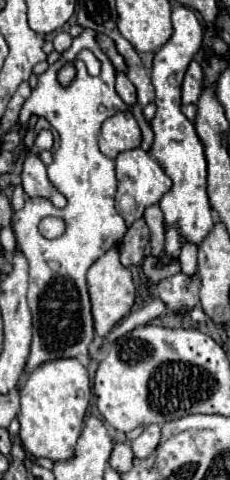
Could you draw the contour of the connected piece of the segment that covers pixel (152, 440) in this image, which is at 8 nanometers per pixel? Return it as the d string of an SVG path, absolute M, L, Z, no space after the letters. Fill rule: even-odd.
M149 424L149 426L145 426L143 434L131 444L133 454L135 454L137 458L145 458L145 456L153 454L155 448L157 448L157 444L159 444L159 440L161 440L161 426L159 426L159 424Z

